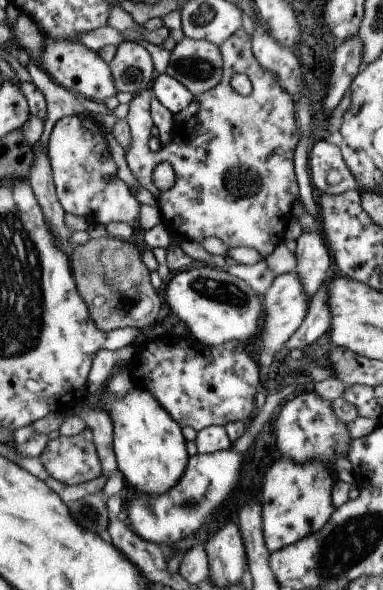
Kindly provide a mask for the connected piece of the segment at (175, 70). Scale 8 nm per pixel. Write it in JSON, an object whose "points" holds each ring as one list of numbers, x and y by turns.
{"points":[[183,37,175,43,169,54,164,72,183,84,192,96,216,86,221,79,221,54,218,47,208,41,195,41]]}

